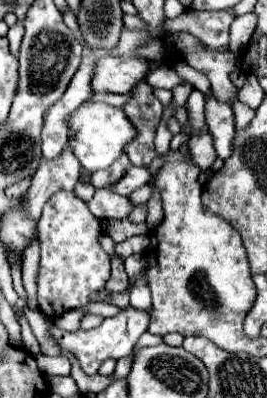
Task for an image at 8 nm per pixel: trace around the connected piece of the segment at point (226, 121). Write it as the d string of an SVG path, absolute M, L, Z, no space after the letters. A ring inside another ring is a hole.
M214 91L204 93L206 99L206 121L214 139L214 149L220 159L230 157L230 147L234 139L234 111L230 103L218 101Z

